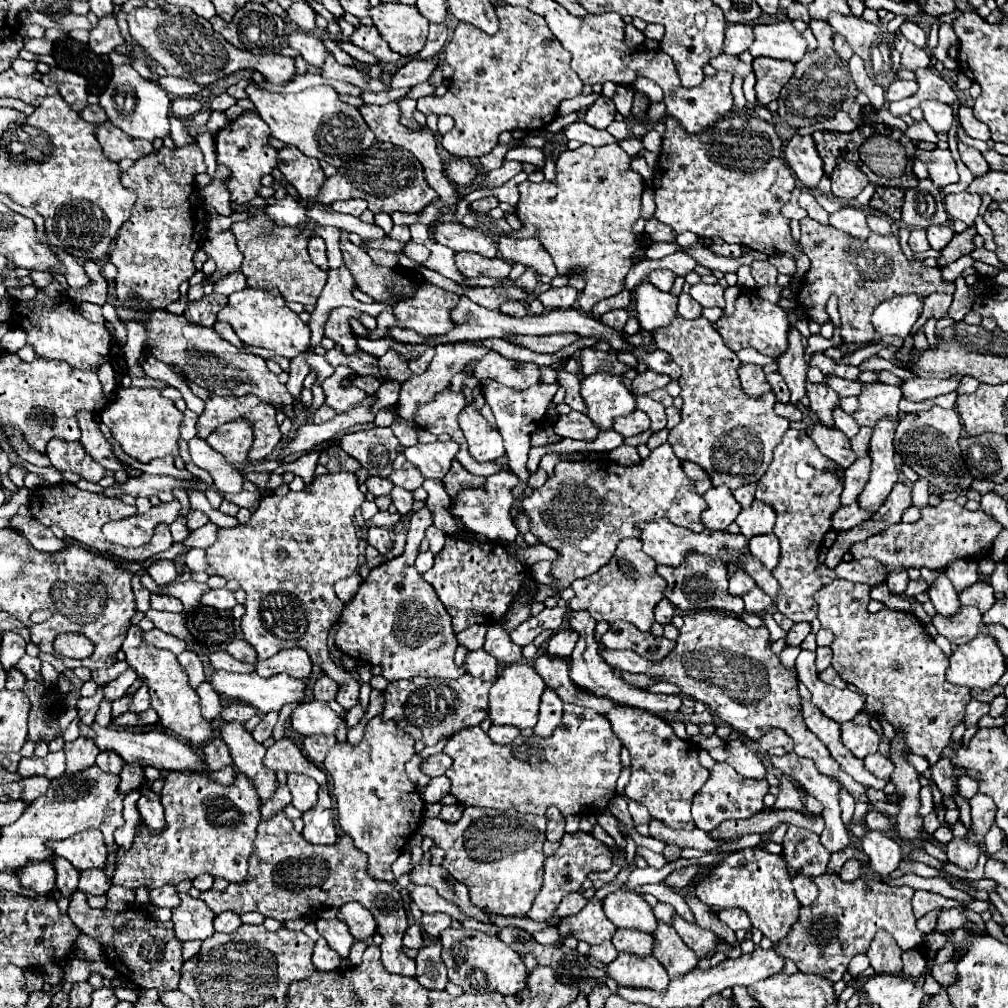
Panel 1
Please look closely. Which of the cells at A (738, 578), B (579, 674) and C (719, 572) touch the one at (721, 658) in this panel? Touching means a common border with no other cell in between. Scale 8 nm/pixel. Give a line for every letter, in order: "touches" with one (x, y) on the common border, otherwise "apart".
A: apart
B: touches (603, 659)
C: touches (713, 610)

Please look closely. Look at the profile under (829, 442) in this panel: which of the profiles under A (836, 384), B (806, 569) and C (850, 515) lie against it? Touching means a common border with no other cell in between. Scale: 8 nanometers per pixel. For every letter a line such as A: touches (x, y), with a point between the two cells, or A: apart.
A: apart
B: touches (821, 451)
C: apart

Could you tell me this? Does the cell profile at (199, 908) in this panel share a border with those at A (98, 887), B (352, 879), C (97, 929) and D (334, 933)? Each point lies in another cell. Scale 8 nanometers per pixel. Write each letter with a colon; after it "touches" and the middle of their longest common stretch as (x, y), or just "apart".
A: apart
B: touches (207, 905)
C: touches (174, 932)
D: apart

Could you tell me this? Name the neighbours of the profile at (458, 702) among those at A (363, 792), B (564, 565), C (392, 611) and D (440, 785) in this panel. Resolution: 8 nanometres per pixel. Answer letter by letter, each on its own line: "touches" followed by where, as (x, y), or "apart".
A: touches (397, 727)
B: apart
C: touches (428, 676)
D: apart

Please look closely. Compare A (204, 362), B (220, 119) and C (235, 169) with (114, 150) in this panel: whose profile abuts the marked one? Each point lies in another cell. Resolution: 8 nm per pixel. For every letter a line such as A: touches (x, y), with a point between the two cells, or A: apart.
A: apart
B: apart
C: apart

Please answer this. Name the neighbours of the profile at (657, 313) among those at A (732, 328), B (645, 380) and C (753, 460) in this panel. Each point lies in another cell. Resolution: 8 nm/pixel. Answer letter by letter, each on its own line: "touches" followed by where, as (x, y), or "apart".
A: apart
B: apart
C: touches (666, 325)

